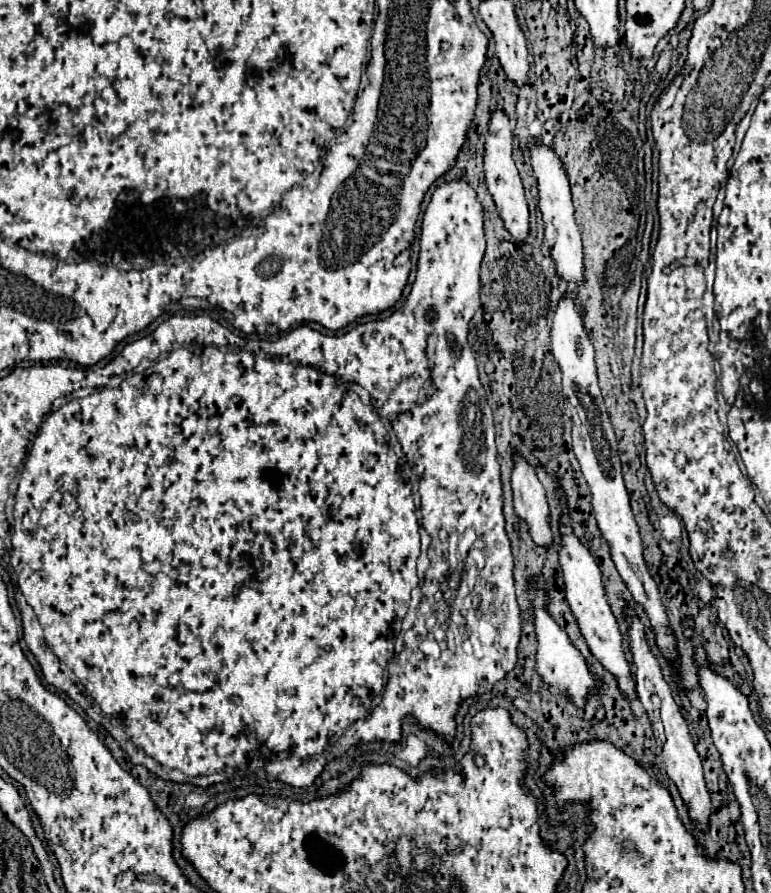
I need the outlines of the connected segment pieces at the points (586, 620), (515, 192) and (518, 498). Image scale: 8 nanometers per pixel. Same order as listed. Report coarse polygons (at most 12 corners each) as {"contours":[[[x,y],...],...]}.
{"contours":[[[560,522],[566,600],[594,658],[636,700],[600,568]],[[496,110],[484,152],[486,186],[504,228],[530,232],[512,126]],[[520,454],[512,470],[514,510],[536,546],[550,546],[550,508]]]}

